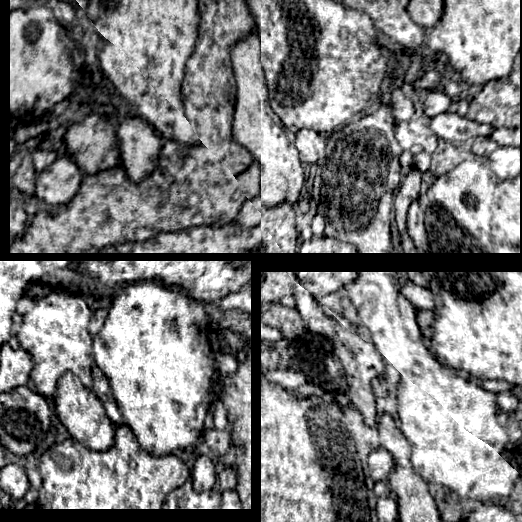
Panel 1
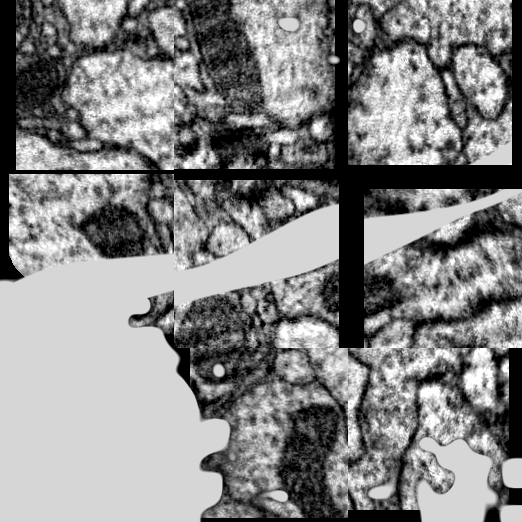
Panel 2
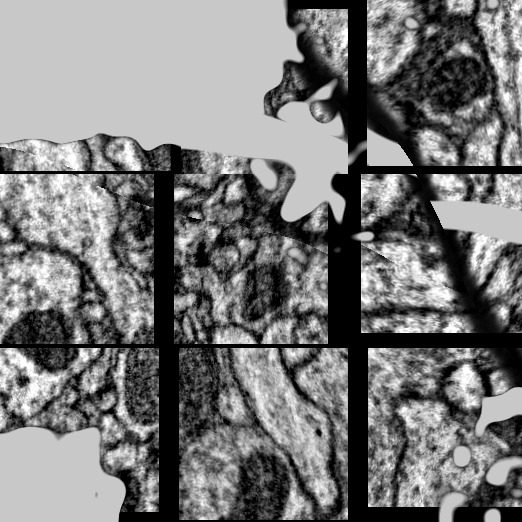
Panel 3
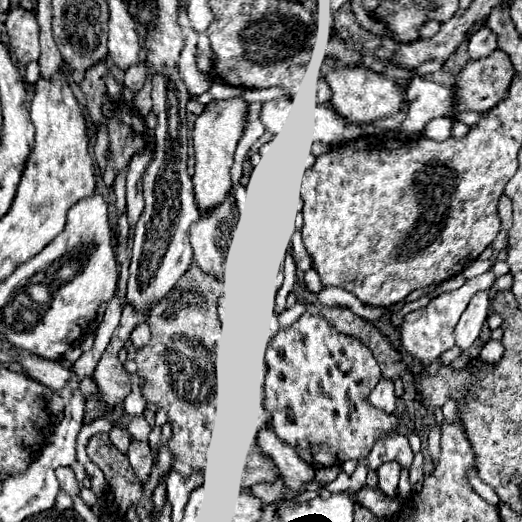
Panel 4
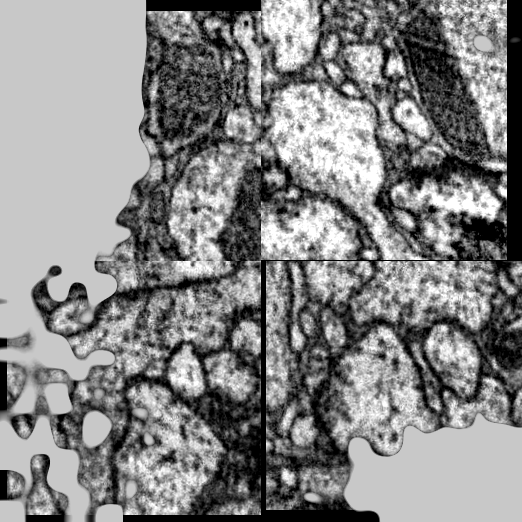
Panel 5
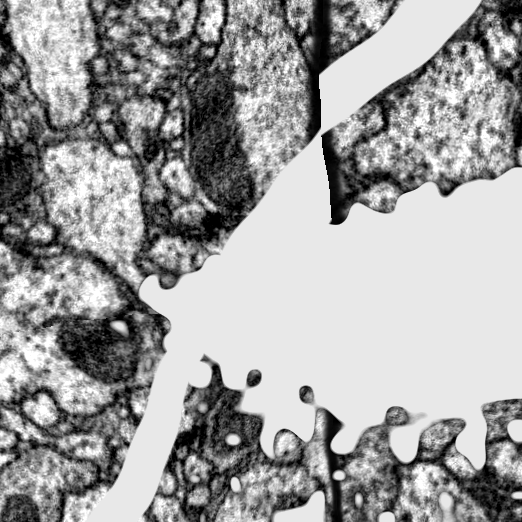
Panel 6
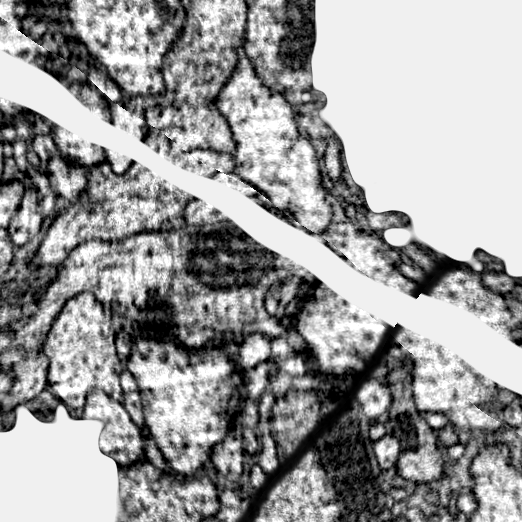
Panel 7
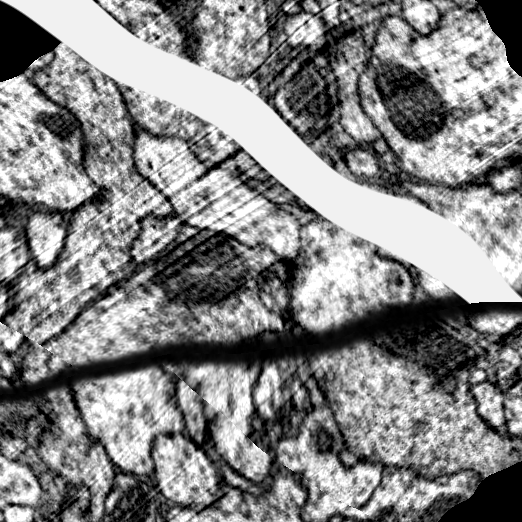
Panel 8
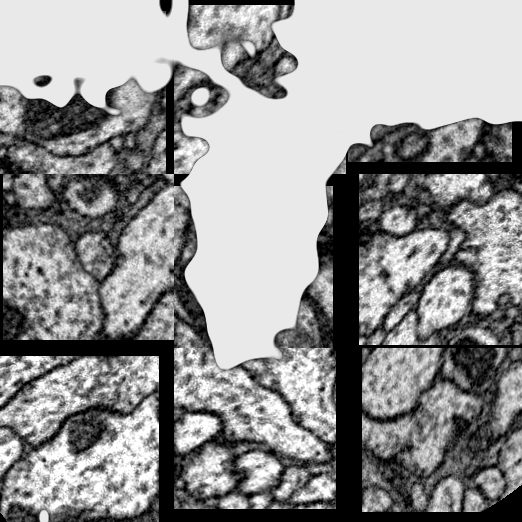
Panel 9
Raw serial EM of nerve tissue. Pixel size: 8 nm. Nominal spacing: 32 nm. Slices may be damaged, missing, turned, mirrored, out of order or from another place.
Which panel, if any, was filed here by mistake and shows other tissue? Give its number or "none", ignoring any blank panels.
4

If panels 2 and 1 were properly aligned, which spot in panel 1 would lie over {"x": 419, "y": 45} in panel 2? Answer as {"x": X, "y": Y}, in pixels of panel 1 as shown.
{"x": 147, "y": 451}

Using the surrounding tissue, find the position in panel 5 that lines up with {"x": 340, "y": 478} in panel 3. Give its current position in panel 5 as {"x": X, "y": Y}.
{"x": 71, "y": 433}

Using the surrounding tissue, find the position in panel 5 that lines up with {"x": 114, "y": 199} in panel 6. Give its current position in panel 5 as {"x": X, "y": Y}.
{"x": 346, "y": 140}

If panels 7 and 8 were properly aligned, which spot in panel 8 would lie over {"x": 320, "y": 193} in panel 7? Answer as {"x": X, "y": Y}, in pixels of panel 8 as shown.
{"x": 269, "y": 207}

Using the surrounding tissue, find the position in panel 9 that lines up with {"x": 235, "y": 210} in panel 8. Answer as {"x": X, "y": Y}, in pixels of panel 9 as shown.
{"x": 157, "y": 231}

